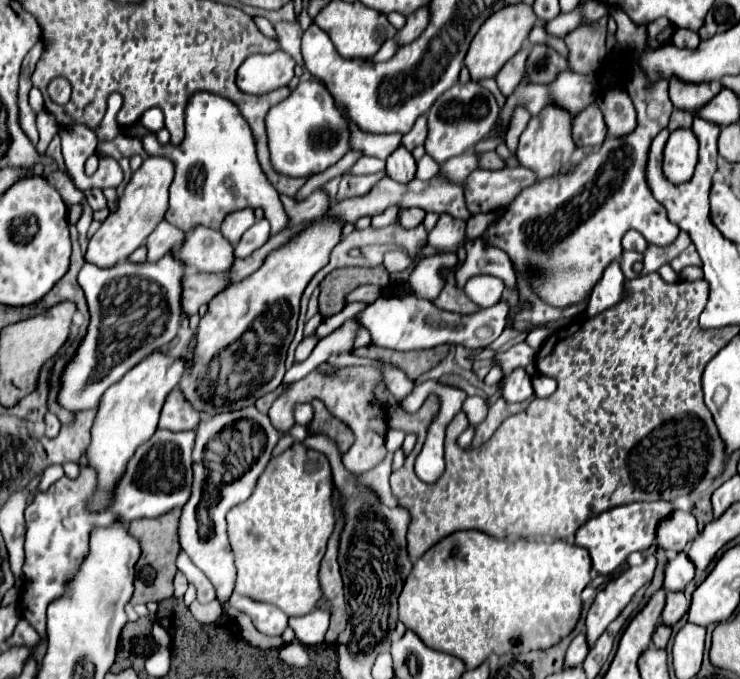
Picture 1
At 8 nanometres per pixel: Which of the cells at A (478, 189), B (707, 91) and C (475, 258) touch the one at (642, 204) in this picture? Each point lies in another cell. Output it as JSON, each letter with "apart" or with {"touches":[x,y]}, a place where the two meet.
{"A":{"touches":[520,193]},"B":{"touches":[669,96]},"C":{"touches":[501,249]}}

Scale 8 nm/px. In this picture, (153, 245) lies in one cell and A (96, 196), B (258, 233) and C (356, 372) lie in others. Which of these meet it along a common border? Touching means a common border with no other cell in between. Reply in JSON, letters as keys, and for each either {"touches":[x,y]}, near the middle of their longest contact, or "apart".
{"A":"apart","B":"apart","C":"apart"}

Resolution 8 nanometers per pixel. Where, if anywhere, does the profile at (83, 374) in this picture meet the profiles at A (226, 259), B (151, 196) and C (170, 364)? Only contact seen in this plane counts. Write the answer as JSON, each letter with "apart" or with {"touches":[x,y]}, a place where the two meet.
{"A":{"touches":[179,259]},"B":{"touches":[105,268]},"C":{"touches":[123,376]}}

